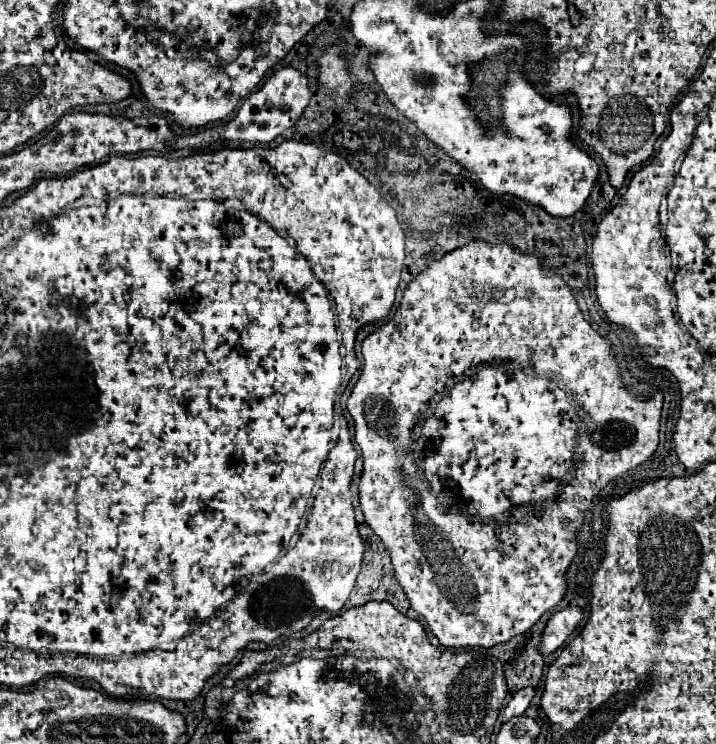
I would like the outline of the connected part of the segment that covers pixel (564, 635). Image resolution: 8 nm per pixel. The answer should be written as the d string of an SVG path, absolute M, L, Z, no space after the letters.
M572 606L572 608L564 608L564 610L556 612L544 628L540 652L544 656L554 654L576 632L582 618L584 618L584 608L580 608L580 606Z

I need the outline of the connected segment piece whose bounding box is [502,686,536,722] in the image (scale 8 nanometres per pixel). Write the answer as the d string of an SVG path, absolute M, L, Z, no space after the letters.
M532 686L518 690L518 692L512 696L512 700L506 704L504 712L502 712L502 716L504 716L504 722L506 722L508 718L512 718L512 716L524 714L524 712L526 712L526 708L530 706L532 698L534 698L534 692L536 692L536 690L534 690Z

